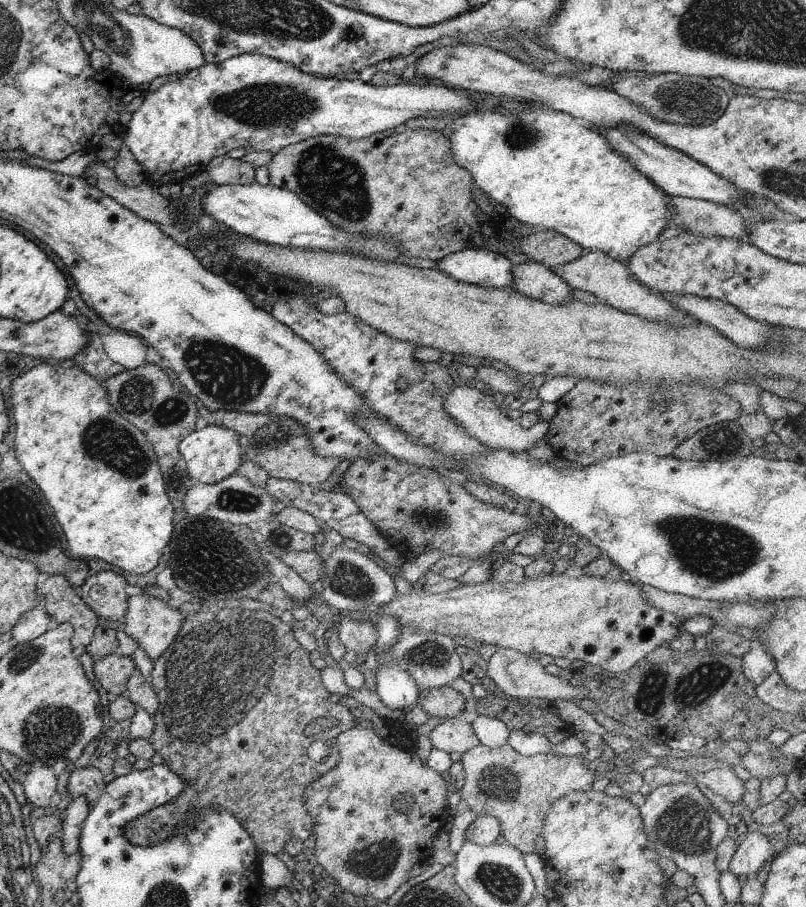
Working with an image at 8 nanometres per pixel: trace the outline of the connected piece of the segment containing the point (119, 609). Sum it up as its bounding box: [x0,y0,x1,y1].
[76,570,128,626]

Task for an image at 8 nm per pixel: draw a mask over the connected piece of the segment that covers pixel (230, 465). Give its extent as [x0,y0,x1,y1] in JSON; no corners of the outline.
[179,424,242,484]

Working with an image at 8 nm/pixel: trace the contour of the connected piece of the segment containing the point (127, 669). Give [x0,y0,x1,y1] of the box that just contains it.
[94,653,135,697]

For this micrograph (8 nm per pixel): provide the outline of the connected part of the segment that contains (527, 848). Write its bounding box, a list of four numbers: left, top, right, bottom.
[458,744,594,854]

